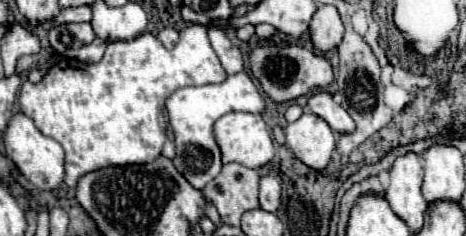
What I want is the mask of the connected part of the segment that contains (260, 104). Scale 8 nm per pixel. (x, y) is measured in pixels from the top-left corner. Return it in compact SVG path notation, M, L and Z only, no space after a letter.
M238 72L228 76L222 84L206 84L206 86L188 86L178 88L172 96L166 100L166 110L170 116L172 132L176 132L176 158L172 160L176 170L196 188L204 188L210 180L214 180L220 170L220 148L214 138L214 124L218 118L222 118L228 112L252 112L262 114L266 108L266 102L260 94L260 90L254 86L250 76L246 72Z

